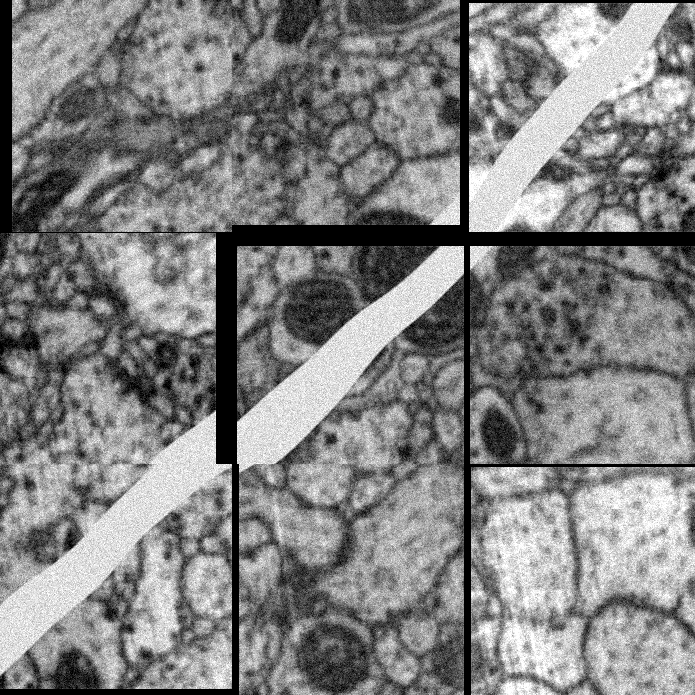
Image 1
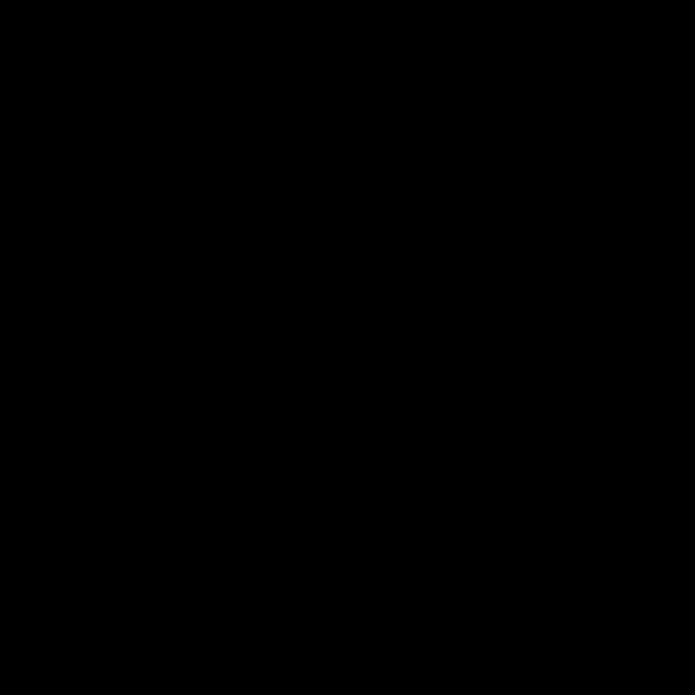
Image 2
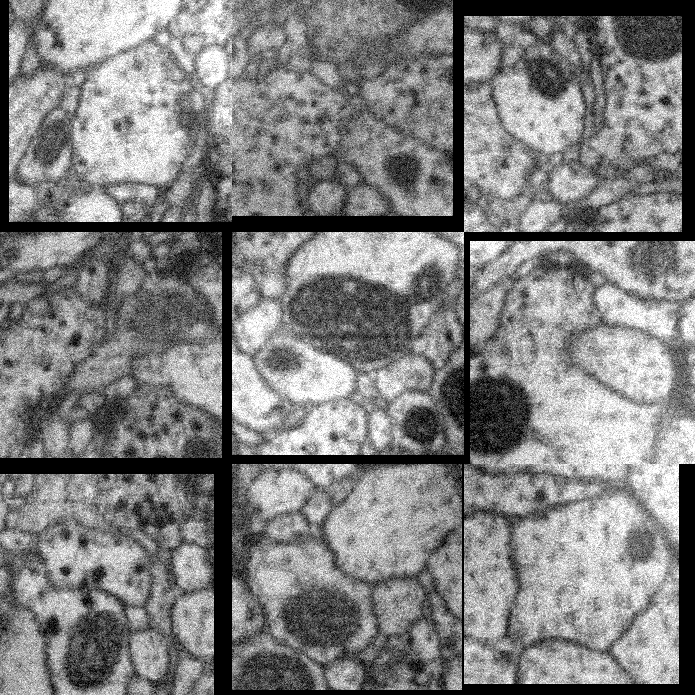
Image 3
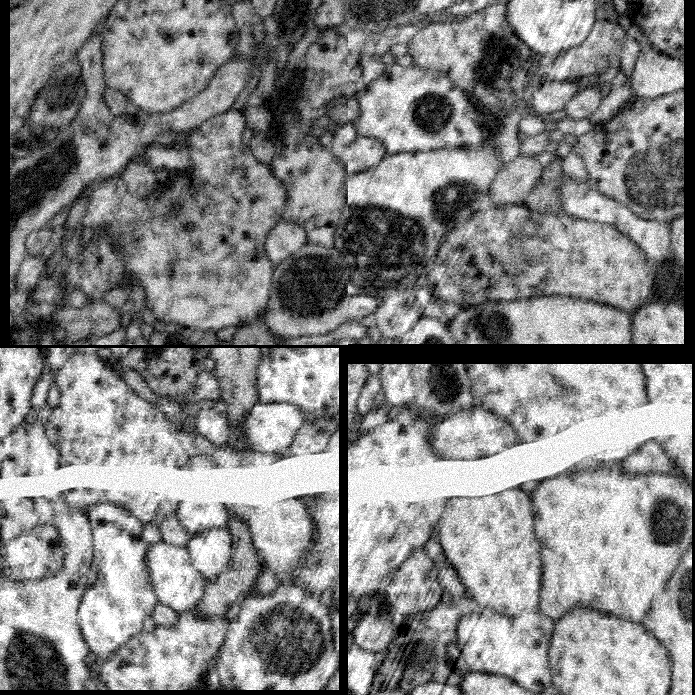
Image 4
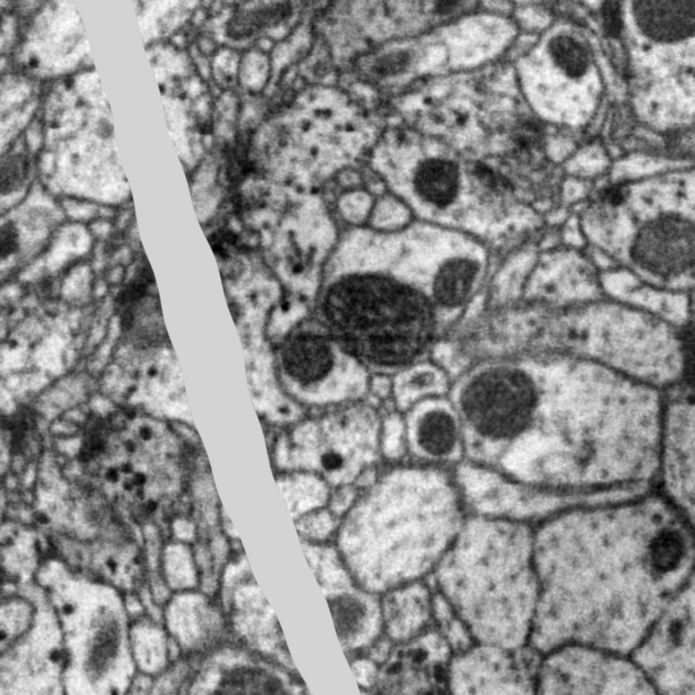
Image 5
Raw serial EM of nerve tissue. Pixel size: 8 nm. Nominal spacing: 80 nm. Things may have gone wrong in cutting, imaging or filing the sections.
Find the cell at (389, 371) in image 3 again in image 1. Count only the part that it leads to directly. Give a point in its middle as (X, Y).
(451, 386)

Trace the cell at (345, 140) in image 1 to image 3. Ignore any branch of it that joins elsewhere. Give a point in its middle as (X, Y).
(327, 198)

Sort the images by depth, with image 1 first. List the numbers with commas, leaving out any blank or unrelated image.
1, 4, 5, 3

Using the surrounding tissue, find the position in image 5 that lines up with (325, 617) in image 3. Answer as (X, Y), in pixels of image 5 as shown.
(345, 615)

